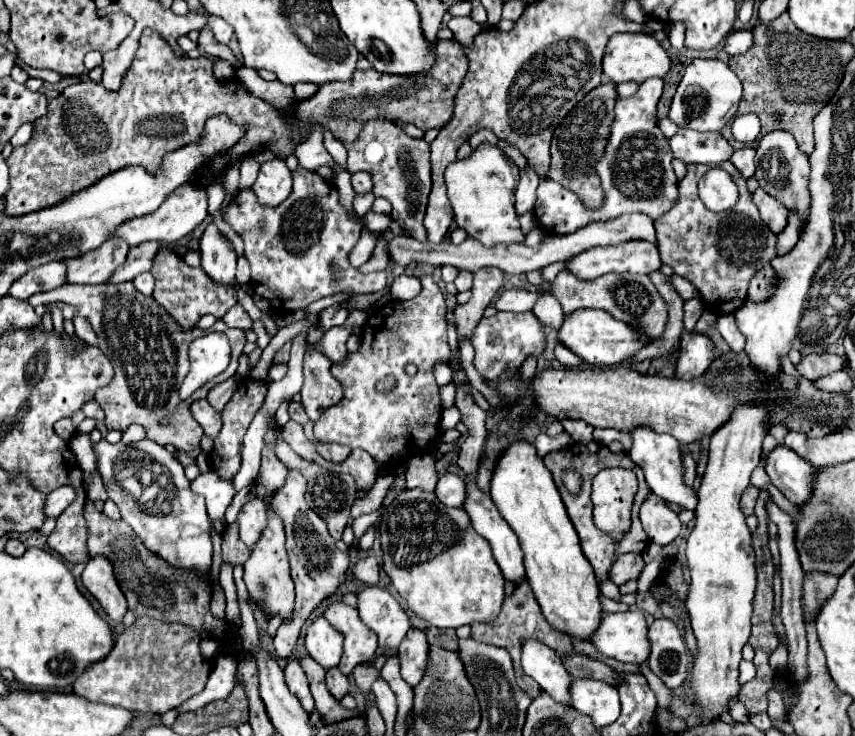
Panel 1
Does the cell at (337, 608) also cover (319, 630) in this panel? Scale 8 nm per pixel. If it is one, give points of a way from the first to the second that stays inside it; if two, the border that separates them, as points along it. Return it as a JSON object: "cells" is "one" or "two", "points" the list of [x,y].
{"cells":"two","points":[[323,616],[337,632],[343,635],[343,655],[339,667]]}

